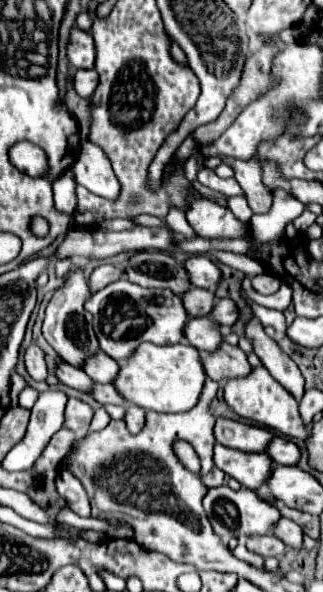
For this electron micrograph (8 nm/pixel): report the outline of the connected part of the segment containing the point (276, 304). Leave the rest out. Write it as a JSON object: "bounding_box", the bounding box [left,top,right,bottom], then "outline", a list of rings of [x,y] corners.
{"bounding_box":[242,278,292,312],"outline":[[[244,278],[242,288],[256,304],[266,306],[266,308],[274,308],[274,310],[280,310],[280,312],[284,312],[290,306],[290,302],[292,302],[292,290],[286,284],[282,284],[280,290],[276,294],[272,294],[272,296],[262,296],[262,294],[256,292],[252,288],[250,278]]]}

